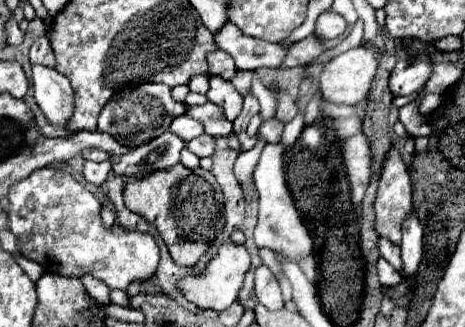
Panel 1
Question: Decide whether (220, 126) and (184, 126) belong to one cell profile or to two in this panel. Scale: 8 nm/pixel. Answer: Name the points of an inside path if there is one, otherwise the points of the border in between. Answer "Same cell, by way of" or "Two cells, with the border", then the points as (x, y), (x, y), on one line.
Two cells, with the border (185, 115), (192, 117), (193, 119), (198, 119), (199, 121), (202, 121), (206, 134)

